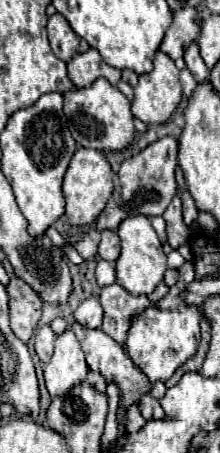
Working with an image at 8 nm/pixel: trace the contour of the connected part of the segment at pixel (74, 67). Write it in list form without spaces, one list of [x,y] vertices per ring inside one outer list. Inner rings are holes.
[[[88,49],[86,53],[76,53],[68,61],[68,77],[76,87],[88,87],[98,77],[104,77],[116,85],[120,81],[120,71],[106,65],[96,49]]]

